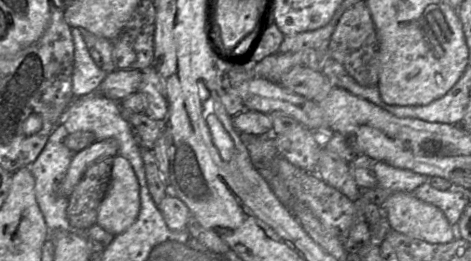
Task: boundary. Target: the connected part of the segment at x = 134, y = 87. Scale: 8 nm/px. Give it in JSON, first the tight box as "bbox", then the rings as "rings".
{"bbox":[96,68,141,102],"rings":[[[116,68],[106,75],[96,91],[113,101],[120,102],[139,91],[141,79],[140,70]]]}

